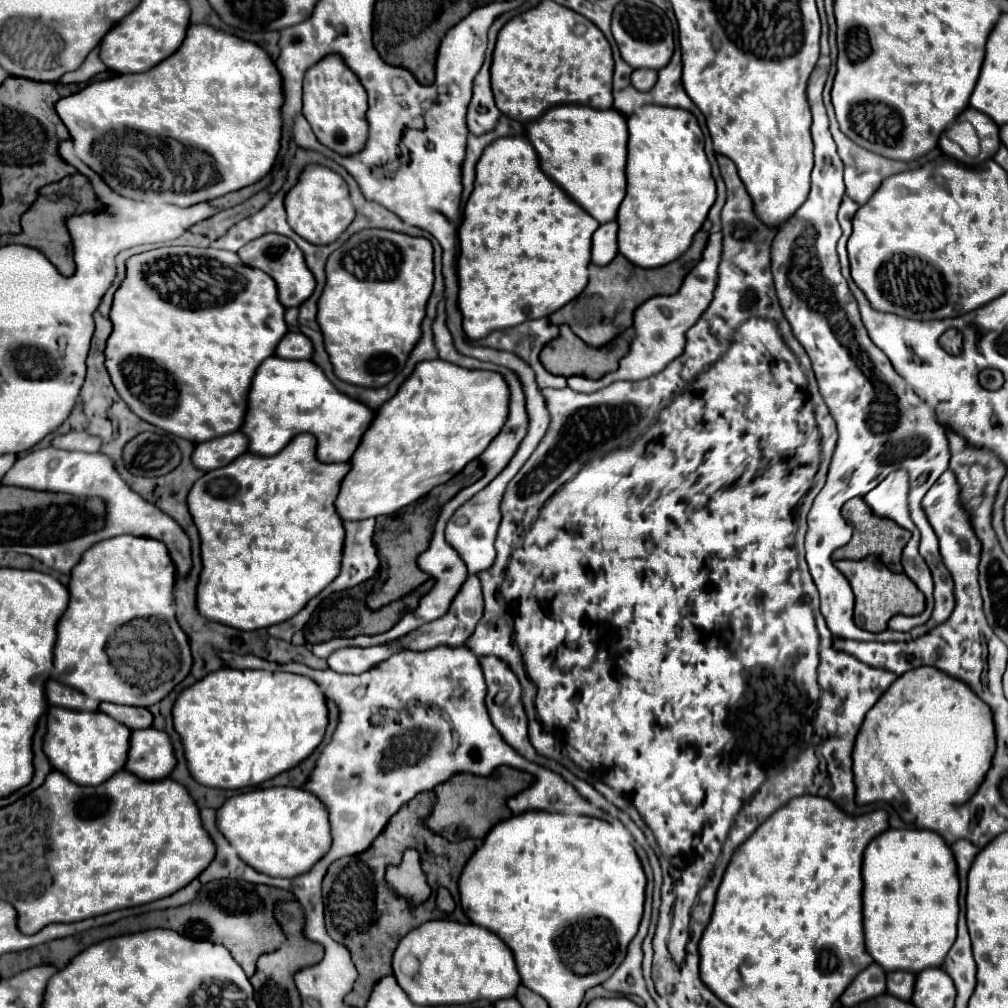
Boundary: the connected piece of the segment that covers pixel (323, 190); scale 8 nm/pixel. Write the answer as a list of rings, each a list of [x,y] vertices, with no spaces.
[[[306,164],[300,172],[296,184],[286,192],[284,206],[288,214],[290,228],[306,238],[310,244],[330,244],[334,242],[354,218],[354,206],[348,196],[348,186],[338,174],[322,164]]]

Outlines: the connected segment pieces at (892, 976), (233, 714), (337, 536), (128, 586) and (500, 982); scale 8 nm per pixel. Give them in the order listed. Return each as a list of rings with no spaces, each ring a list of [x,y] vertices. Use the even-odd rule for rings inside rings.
[[[896,970],[896,972],[888,972],[886,974],[886,988],[890,994],[894,994],[900,1000],[910,1000],[912,992],[914,992],[914,982],[916,976],[904,970]]]
[[[222,668],[180,692],[172,706],[172,722],[174,730],[180,734],[184,756],[188,760],[188,772],[194,776],[194,780],[210,788],[240,790],[258,786],[310,756],[324,738],[328,708],[318,684],[306,676]]]
[[[300,434],[274,456],[256,456],[246,452],[228,466],[210,470],[198,478],[188,498],[190,516],[200,534],[202,556],[196,608],[208,620],[238,630],[268,628],[298,614],[306,602],[322,592],[338,574],[344,528],[342,518],[334,510],[334,498],[342,474],[350,470],[350,464],[318,462],[316,438],[312,434]],[[230,474],[236,474],[234,482],[230,482]]]
[[[130,534],[96,542],[86,550],[70,572],[70,602],[58,620],[58,638],[54,646],[54,666],[60,670],[58,680],[66,686],[82,690],[82,694],[114,704],[152,706],[160,702],[190,672],[192,658],[186,634],[180,630],[174,612],[172,584],[174,562],[162,542],[152,538],[136,538]]]
[[[432,920],[426,922],[418,928],[414,928],[410,934],[406,934],[400,942],[398,948],[394,952],[392,958],[392,968],[394,968],[394,976],[400,984],[400,988],[406,992],[406,996],[418,1004],[418,1006],[442,1006],[442,1004],[468,1004],[474,1000],[502,1000],[502,998],[510,998],[516,994],[516,988],[520,984],[520,974],[516,970],[514,964],[514,956],[512,950],[490,930],[476,926],[476,924],[458,924],[458,922],[450,922],[450,920]],[[406,956],[414,956],[420,962],[420,968],[416,974],[408,976],[402,972],[402,960]]]

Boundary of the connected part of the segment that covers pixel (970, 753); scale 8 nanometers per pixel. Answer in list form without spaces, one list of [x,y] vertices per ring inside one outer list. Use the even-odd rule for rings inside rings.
[[[922,666],[898,676],[890,690],[886,690],[886,694],[882,694],[882,698],[868,710],[854,744],[855,802],[888,802],[906,823],[932,830],[930,826],[942,812],[968,802],[978,790],[994,754],[994,722],[990,708],[962,680],[956,680],[934,666]],[[928,806],[930,818],[922,818]]]

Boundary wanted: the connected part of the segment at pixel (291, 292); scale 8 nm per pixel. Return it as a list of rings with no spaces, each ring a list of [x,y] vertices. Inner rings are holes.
[[[264,234],[262,238],[256,238],[254,242],[248,242],[242,250],[238,250],[238,256],[242,258],[242,262],[246,266],[258,268],[266,274],[270,274],[270,278],[274,278],[276,286],[278,286],[278,300],[282,300],[282,304],[288,306],[300,306],[314,290],[316,280],[312,276],[312,272],[306,268],[304,256],[298,250],[296,242],[280,236],[280,234]]]

